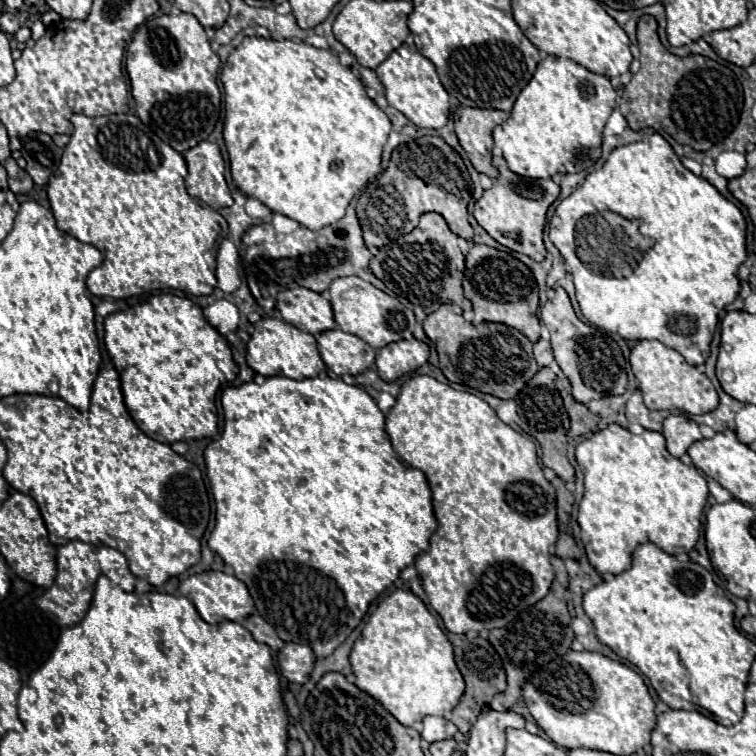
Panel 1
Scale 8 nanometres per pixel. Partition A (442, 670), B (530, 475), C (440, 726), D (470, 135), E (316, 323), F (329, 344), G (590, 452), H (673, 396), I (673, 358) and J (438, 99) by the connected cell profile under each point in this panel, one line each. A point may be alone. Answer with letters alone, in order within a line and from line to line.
A
B
C
D
E
F
G
H I
J

